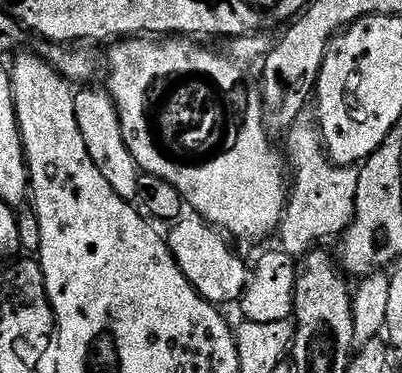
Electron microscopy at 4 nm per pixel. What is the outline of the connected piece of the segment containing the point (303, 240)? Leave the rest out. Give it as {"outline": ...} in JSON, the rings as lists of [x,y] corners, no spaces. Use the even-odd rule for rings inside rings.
{"outline":[[[305,121],[299,122],[297,126],[293,128],[285,136],[286,145],[290,149],[288,150],[288,163],[292,168],[292,186],[288,191],[288,198],[286,200],[286,208],[284,209],[284,213],[282,214],[282,223],[278,226],[278,230],[276,232],[276,239],[279,239],[281,250],[287,251],[289,255],[293,255],[295,257],[305,256],[308,252],[311,252],[315,247],[313,247],[314,243],[318,243],[321,239],[326,239],[329,235],[335,235],[335,237],[341,236],[343,232],[345,232],[346,228],[350,226],[351,221],[354,219],[354,206],[356,205],[356,185],[358,184],[358,171],[355,170],[353,166],[350,165],[336,165],[334,160],[330,158],[329,155],[325,154],[323,148],[320,146],[320,135],[316,130],[315,124],[313,122],[305,123]]]}

